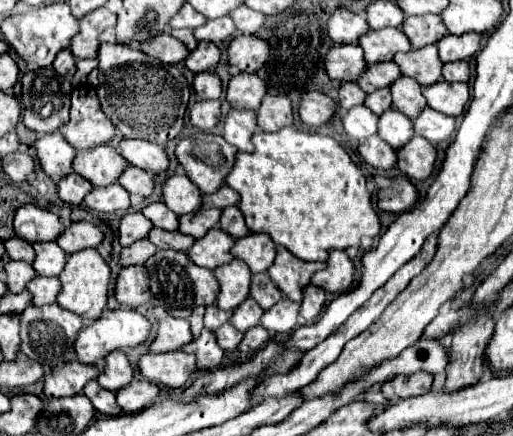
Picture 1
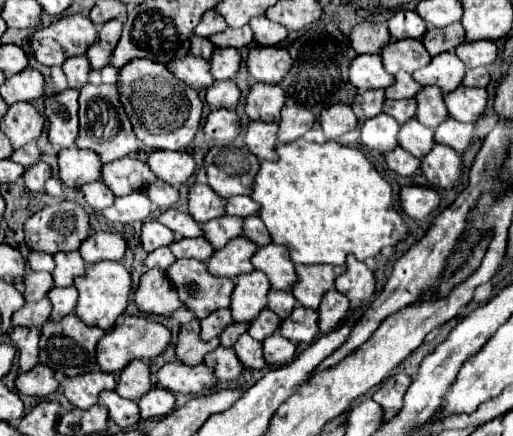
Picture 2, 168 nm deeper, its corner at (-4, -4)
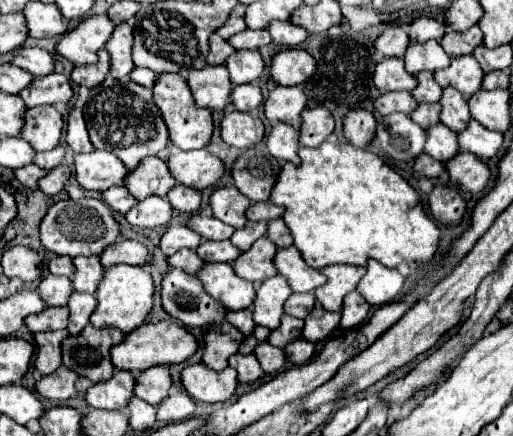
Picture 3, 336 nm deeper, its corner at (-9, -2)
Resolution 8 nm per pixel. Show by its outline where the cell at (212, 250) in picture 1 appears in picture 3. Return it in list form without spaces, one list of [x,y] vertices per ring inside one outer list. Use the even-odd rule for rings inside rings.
[[[261,237],[259,241],[255,241],[255,247],[245,251],[243,257],[233,263],[233,269],[235,273],[239,273],[239,277],[259,285],[261,281],[277,275],[277,269],[273,265],[275,253],[277,247],[267,237]]]

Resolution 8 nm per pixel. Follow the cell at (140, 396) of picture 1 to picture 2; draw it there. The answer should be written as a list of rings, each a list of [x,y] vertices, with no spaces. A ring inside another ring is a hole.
[[[150,389],[142,399],[138,399],[138,407],[140,407],[140,417],[148,419],[148,417],[160,417],[160,415],[168,415],[174,409],[174,395],[166,389]]]

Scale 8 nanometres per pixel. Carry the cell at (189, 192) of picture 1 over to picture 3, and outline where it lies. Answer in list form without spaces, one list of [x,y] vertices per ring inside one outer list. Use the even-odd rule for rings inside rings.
[[[219,187],[219,189],[215,189],[209,203],[211,203],[213,215],[219,221],[223,221],[227,225],[233,225],[235,229],[241,229],[247,223],[245,211],[249,209],[251,201],[245,195],[241,195],[235,187]]]

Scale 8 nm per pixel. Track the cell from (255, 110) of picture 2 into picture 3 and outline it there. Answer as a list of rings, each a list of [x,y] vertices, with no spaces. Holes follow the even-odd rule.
[[[277,87],[269,93],[265,101],[265,115],[271,123],[281,121],[293,129],[301,127],[301,113],[305,109],[307,97],[299,87]]]

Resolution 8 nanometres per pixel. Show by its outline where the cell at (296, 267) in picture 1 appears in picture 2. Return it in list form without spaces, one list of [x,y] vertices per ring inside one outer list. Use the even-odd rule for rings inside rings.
[[[310,265],[310,267],[296,267],[296,283],[292,285],[290,293],[294,299],[308,307],[318,309],[320,297],[324,291],[334,287],[334,279],[338,269],[334,265]]]

